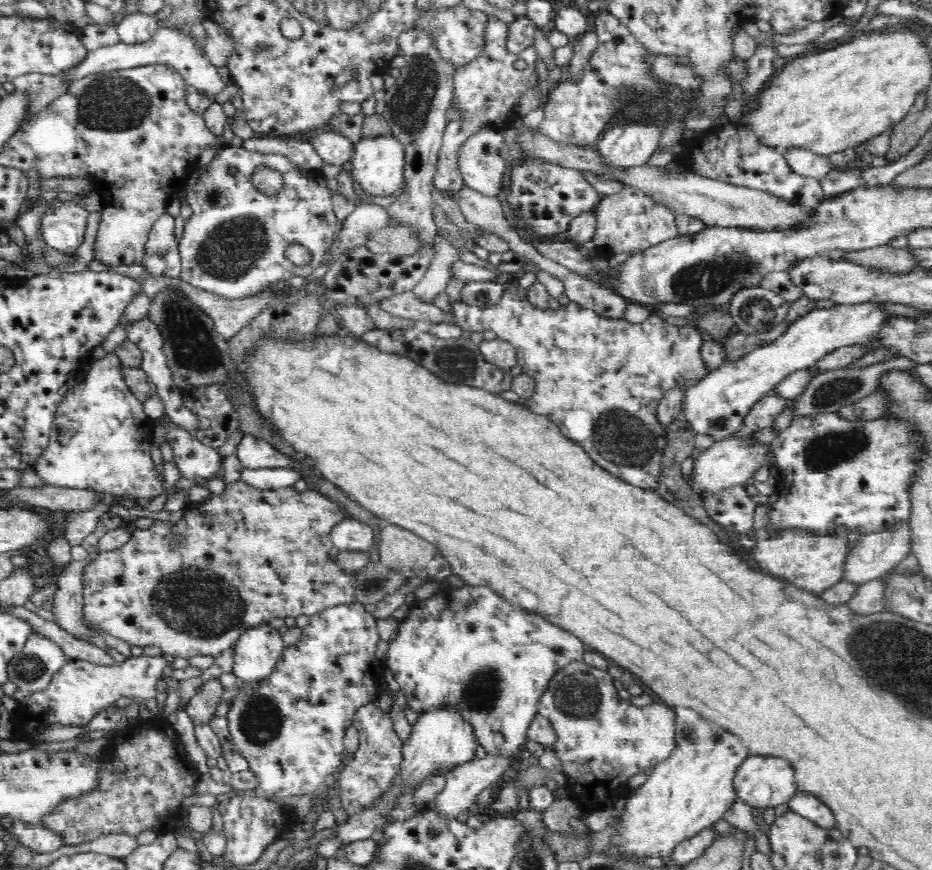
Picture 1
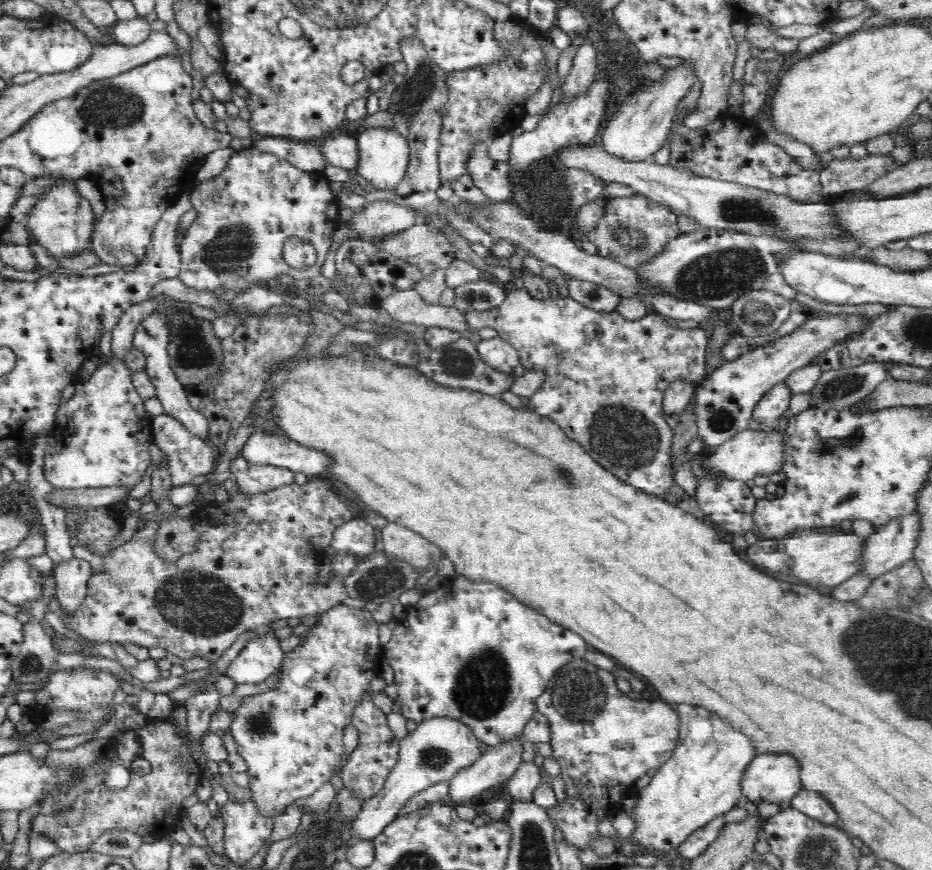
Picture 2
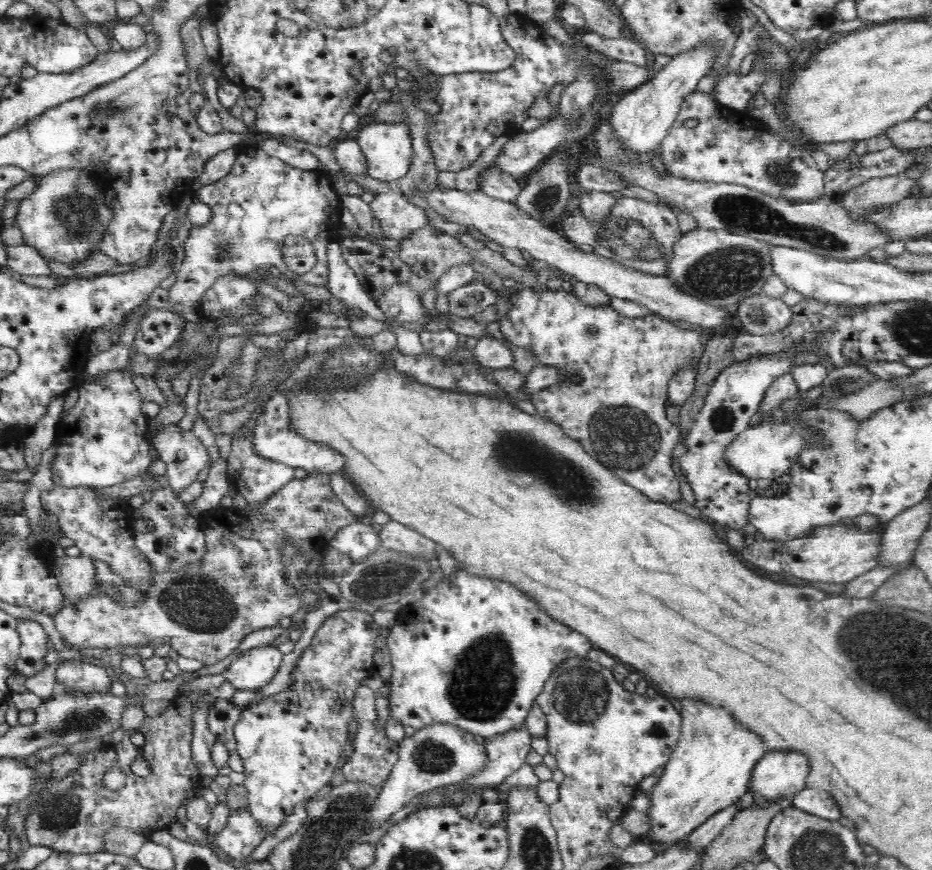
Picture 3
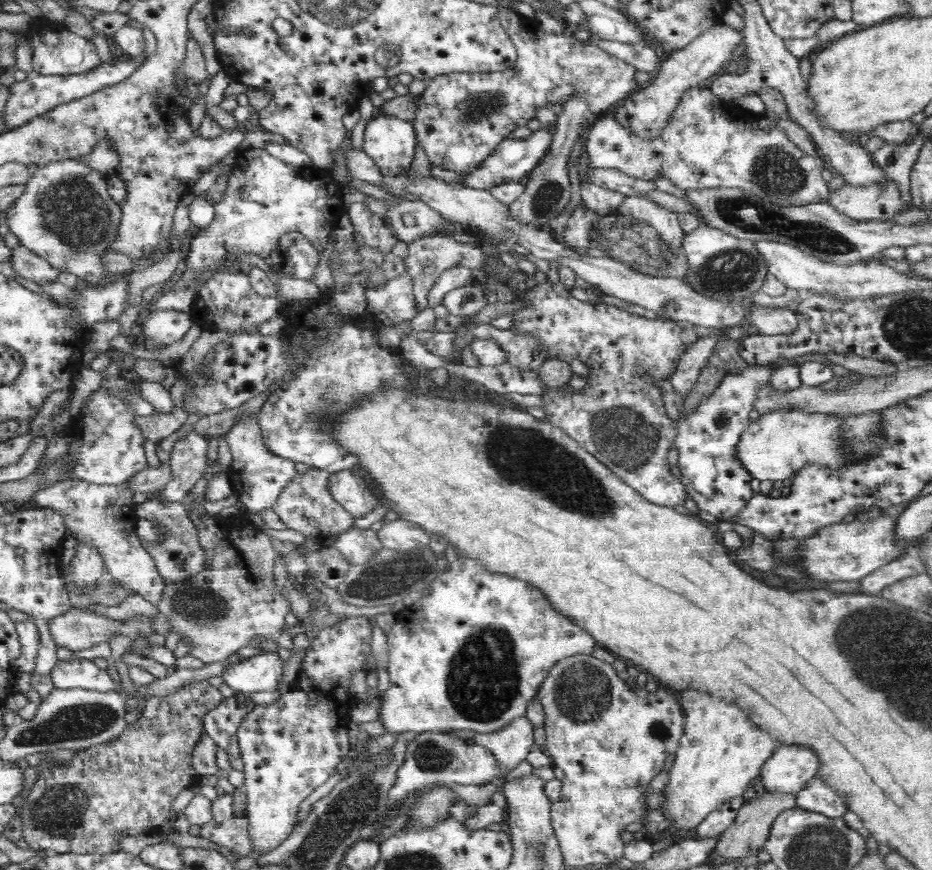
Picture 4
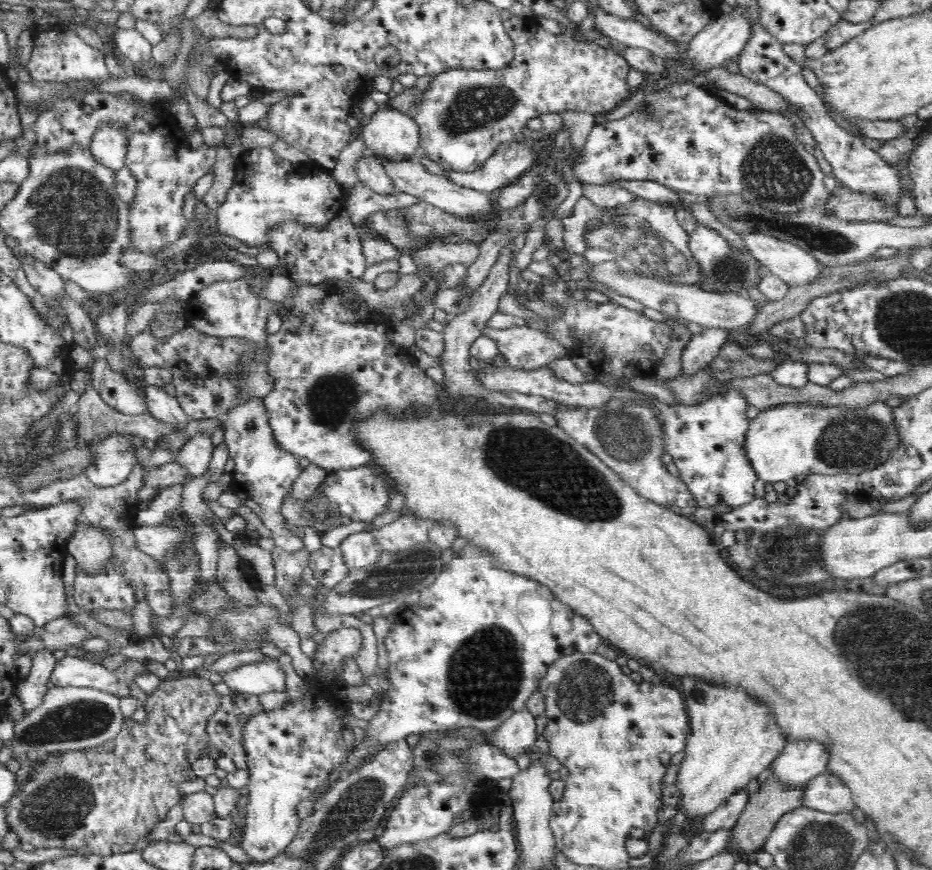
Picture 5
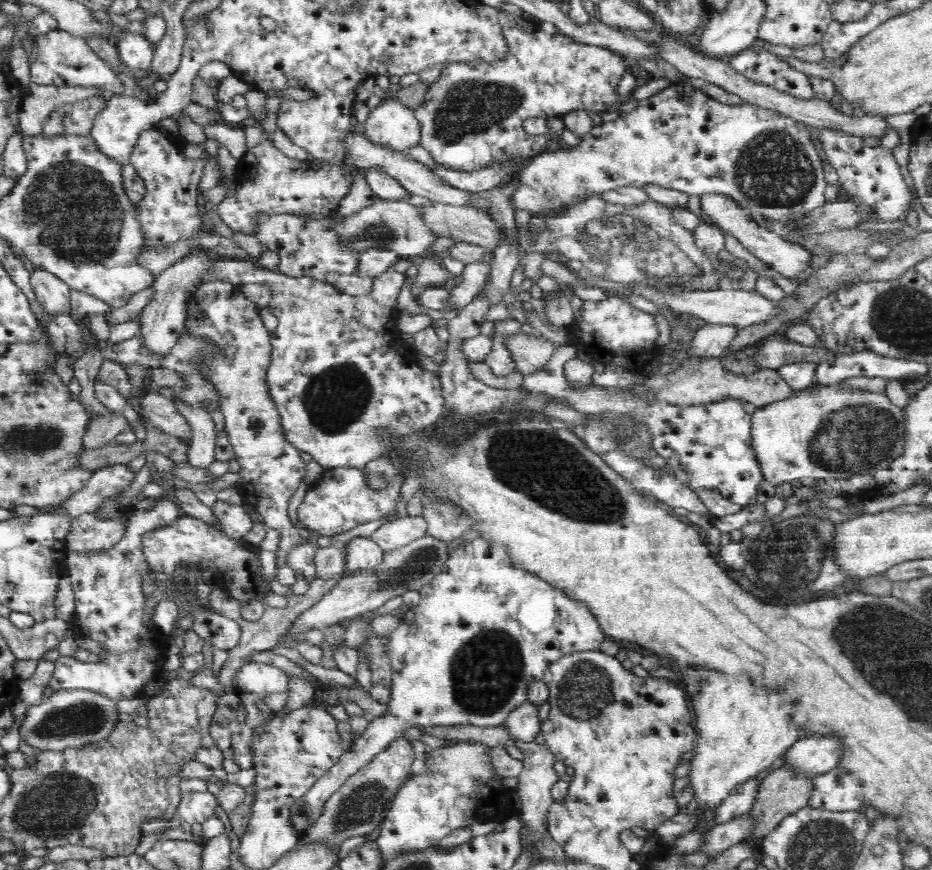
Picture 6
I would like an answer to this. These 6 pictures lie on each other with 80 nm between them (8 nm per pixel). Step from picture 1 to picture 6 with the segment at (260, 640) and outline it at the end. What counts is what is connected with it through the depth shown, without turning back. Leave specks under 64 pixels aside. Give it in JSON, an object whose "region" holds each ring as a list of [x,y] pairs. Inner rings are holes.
{"region":[[[256,661],[242,666],[236,682],[237,688],[260,695],[287,692],[289,684],[289,676],[281,668]]]}

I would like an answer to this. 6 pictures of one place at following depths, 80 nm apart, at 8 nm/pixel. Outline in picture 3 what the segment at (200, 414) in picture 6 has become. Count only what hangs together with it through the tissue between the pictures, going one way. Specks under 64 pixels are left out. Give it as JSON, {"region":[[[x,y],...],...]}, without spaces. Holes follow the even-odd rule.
{"region":[[[168,426],[156,437],[151,446],[167,464],[167,481],[176,498],[192,482],[201,479],[208,468],[210,456],[200,438],[176,426]]]}

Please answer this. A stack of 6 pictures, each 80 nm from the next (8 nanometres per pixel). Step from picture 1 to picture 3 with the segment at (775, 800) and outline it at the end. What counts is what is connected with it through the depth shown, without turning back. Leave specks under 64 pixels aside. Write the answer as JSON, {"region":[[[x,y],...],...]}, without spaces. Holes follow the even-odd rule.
{"region":[[[788,750],[770,751],[754,768],[750,792],[768,800],[794,796],[807,788],[806,778],[809,777],[808,756]]]}

